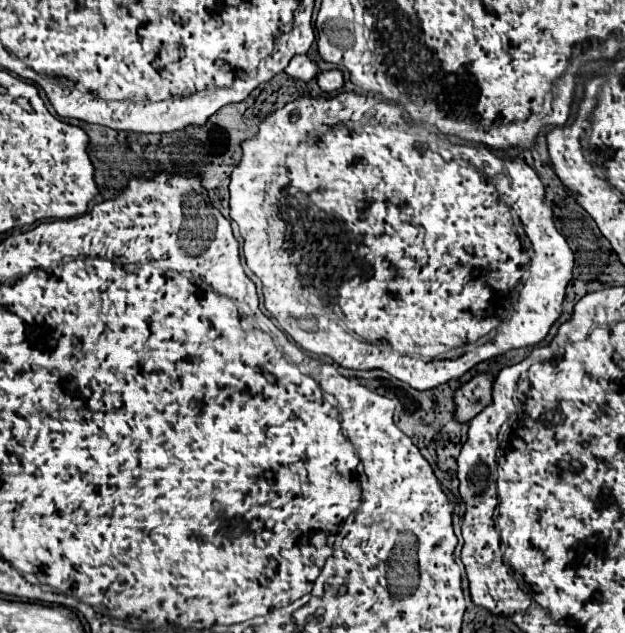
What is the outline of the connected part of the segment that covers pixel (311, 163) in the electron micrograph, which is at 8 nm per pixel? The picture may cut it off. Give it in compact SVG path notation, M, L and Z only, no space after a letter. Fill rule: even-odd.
M358 87L355 92L338 92L336 96L330 96L330 98L300 96L292 102L288 102L286 106L272 110L260 122L258 134L254 138L242 142L242 160L232 170L232 176L230 176L230 218L240 228L240 234L244 238L246 266L262 280L264 306L270 312L270 316L278 322L278 326L284 332L288 332L288 336L292 336L300 348L304 348L312 354L330 356L342 368L384 370L390 376L410 384L414 390L432 390L440 384L446 384L448 380L458 380L462 374L466 374L468 370L472 370L476 364L480 364L484 360L490 360L490 358L500 356L500 354L514 350L514 348L526 348L526 346L540 344L546 338L546 334L550 332L552 324L564 312L562 310L564 292L566 292L568 282L572 280L572 268L574 268L574 254L572 254L568 242L564 240L564 236L556 230L552 210L544 204L544 194L546 194L544 184L540 182L536 172L522 158L496 156L492 150L484 148L482 144L480 146L454 144L454 142L448 144L444 136L440 136L438 132L430 132L430 126L432 125L414 122L404 107L386 102L381 94L364 92ZM312 292L344 292L342 300L338 302L338 308L344 314L346 332L336 322L330 320L330 315L327 314L328 312L332 313L330 306L318 309L310 302L308 296ZM494 330L498 330L498 332L490 338L490 342L486 342L484 346L476 344L480 338L490 336ZM464 344L476 344L476 346L468 354L454 358L454 360L440 360L440 358L422 360L422 358L418 358L418 356L446 356L446 350L454 350Z

